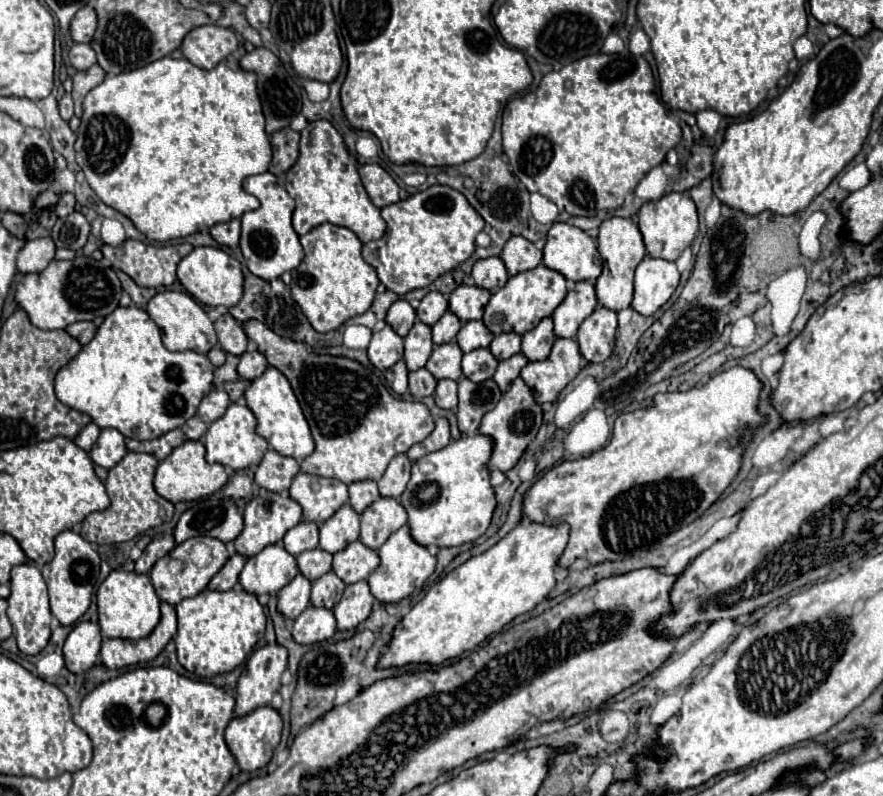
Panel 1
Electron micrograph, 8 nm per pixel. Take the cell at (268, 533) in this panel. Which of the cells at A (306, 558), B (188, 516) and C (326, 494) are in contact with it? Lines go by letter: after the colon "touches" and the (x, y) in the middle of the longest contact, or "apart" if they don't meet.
A: apart
B: touches (243, 524)
C: touches (297, 502)

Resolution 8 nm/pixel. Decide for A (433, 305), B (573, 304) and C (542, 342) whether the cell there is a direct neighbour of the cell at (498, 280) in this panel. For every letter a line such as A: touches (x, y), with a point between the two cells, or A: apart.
A: apart
B: apart
C: apart

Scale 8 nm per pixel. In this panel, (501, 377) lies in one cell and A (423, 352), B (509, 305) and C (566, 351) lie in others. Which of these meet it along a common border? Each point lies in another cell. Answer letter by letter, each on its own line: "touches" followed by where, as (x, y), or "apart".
A: apart
B: apart
C: touches (522, 368)

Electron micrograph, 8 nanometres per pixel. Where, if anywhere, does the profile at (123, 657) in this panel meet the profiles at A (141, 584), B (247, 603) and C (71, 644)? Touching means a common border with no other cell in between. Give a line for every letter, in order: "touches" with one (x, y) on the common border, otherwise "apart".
A: touches (140, 638)
B: touches (176, 621)
C: touches (100, 650)

